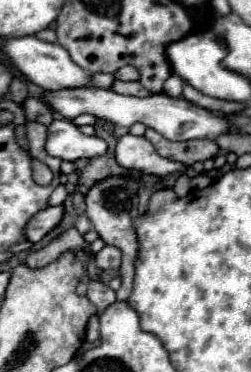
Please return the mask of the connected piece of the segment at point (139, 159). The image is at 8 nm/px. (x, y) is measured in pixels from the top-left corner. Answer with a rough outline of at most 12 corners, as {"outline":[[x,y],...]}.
{"outline":[[127,133],[117,161],[125,169],[169,175],[185,169],[159,157],[151,141]]}

